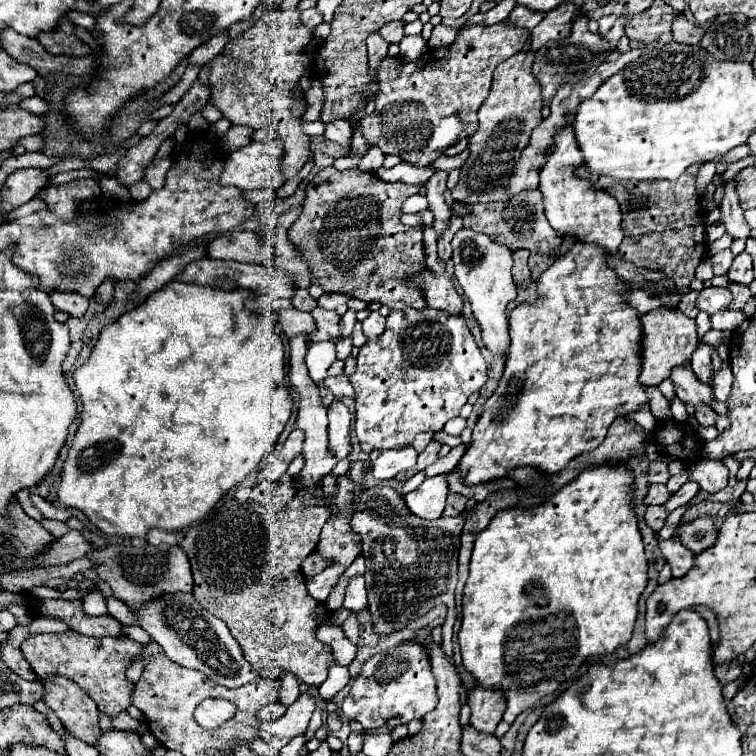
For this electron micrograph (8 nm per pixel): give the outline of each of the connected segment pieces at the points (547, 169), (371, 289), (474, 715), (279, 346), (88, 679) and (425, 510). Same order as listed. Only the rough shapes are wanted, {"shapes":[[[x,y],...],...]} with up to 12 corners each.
{"shapes":[[[573,129],[541,171],[545,217],[559,235],[615,255],[619,203],[573,171]],[[321,169],[289,241],[311,285],[423,309],[421,185]],[[469,691],[471,725],[495,733],[505,711],[501,691]],[[173,279],[73,373],[57,499],[201,519],[291,415],[277,313]],[[75,631],[27,637],[41,679],[67,675],[109,717],[133,687],[125,669],[141,645]],[[445,475],[425,477],[403,495],[407,509],[423,519],[437,519],[449,487]]]}

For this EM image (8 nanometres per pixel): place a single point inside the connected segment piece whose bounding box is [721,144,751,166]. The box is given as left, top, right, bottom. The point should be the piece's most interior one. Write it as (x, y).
(742, 151)

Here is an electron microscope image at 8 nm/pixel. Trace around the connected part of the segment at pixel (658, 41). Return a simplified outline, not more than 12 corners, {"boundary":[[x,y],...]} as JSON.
{"boundary":[[665,3],[627,15],[625,35],[650,48],[673,41],[679,13]]}

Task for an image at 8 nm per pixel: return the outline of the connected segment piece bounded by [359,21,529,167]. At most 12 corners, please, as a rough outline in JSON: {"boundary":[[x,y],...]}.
{"boundary":[[471,25],[385,57],[367,143],[431,165],[475,133],[495,67],[529,31]]}

